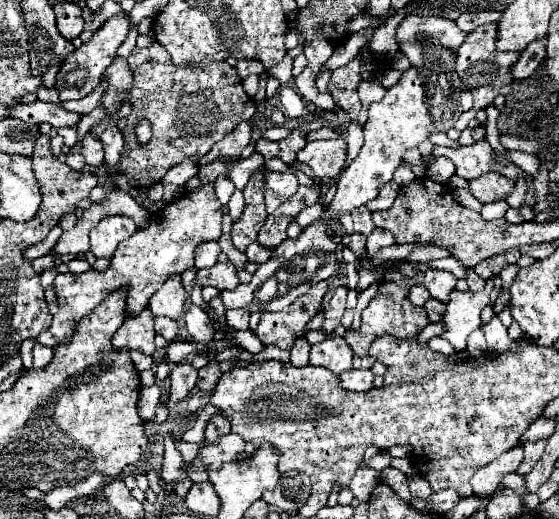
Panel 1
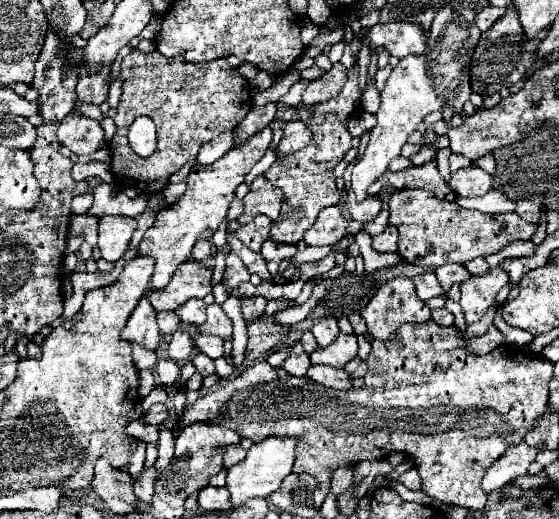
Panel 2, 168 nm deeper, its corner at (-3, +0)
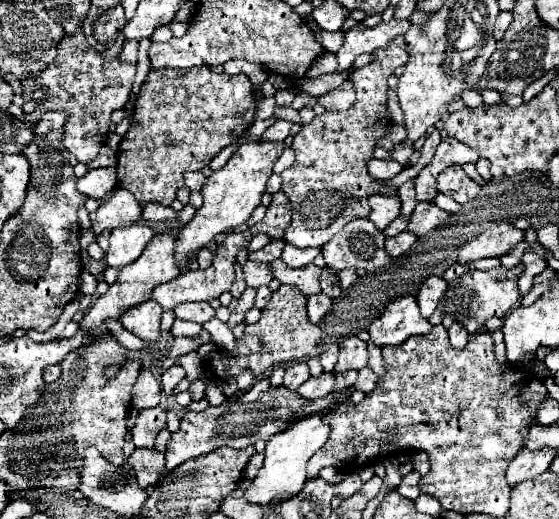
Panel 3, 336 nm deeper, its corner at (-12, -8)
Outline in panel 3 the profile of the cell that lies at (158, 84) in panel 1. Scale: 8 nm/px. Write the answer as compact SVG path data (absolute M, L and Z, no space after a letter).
M200 66L182 68L182 70L174 68L150 70L140 86L130 128L118 148L118 164L116 164L118 186L128 188L140 204L160 202L168 206L172 200L176 200L176 190L184 186L182 174L188 170L204 170L222 148L246 136L254 118L256 118L254 86L244 74L236 76L228 76L224 72L216 74L210 68L200 68Z

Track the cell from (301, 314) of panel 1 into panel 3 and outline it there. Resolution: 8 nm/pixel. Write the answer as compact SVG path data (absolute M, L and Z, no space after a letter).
M324 292L310 296L308 298L308 320L312 324L318 324L320 318L330 310L330 306L332 306L332 298L328 298Z

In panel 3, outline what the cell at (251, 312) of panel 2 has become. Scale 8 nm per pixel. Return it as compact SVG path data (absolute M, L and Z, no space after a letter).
M260 286L260 288L258 288L258 292L256 292L254 308L258 308L258 310L264 310L264 308L268 306L268 302L270 302L270 296L272 296L270 288L268 288L268 286Z

